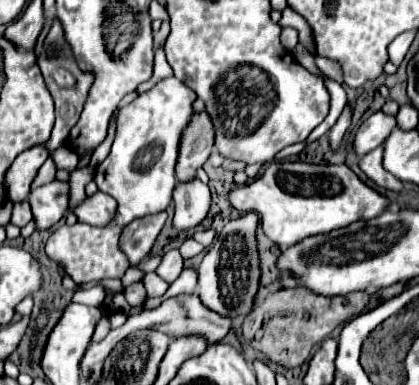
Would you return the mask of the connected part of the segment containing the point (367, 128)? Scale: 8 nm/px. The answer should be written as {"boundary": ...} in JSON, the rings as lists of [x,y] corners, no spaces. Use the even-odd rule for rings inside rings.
{"boundary":[[[382,111],[370,115],[356,131],[354,135],[354,151],[358,157],[370,153],[378,145],[384,143],[384,139],[390,135],[390,131],[396,127],[396,117],[384,115]]]}

